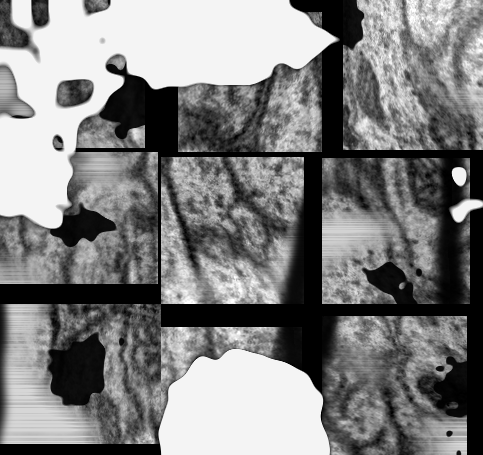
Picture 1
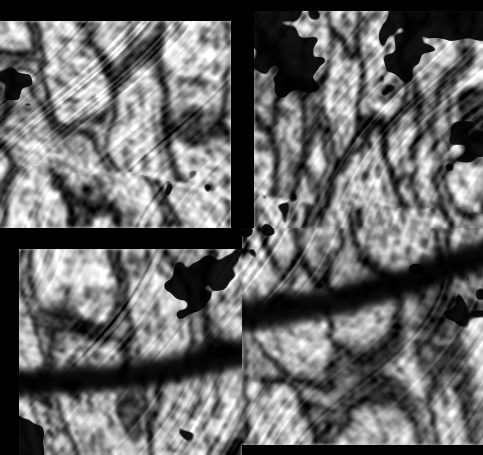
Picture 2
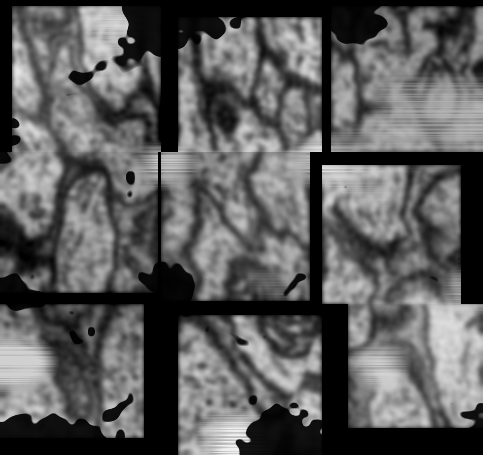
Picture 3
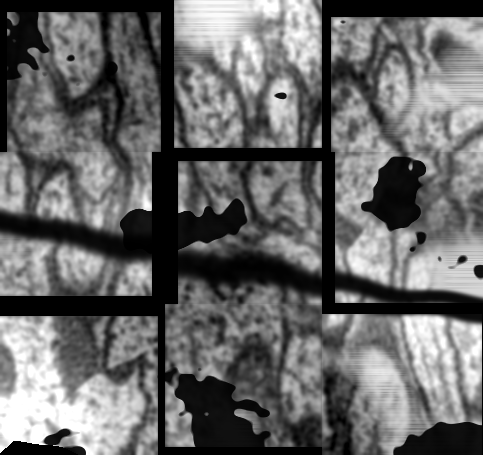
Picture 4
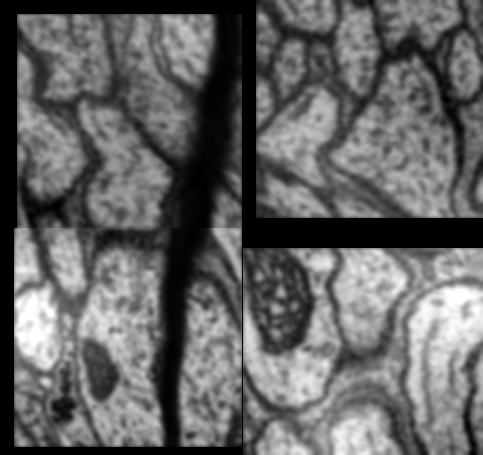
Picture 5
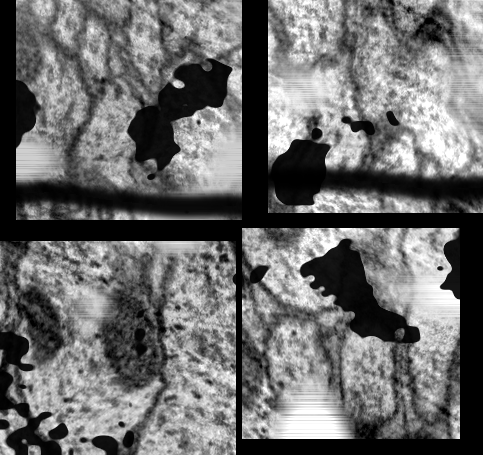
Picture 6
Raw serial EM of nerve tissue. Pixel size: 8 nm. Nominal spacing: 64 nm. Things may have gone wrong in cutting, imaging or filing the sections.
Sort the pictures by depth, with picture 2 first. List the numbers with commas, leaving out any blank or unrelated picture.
2, 1, 4, 3, 5, 6

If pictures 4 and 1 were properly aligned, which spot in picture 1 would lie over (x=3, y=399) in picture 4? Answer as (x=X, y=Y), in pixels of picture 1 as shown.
(x=370, y=118)

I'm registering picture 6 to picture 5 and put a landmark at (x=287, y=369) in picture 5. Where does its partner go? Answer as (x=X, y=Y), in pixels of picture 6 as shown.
(x=295, y=268)

